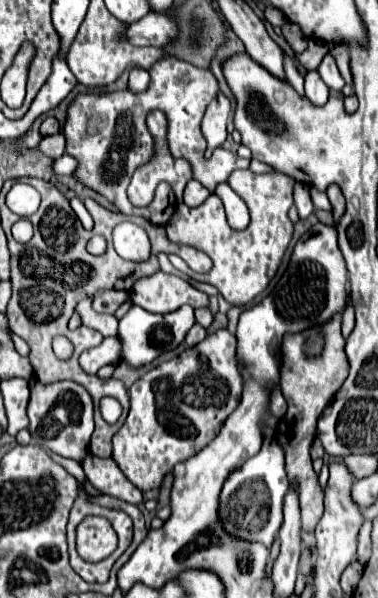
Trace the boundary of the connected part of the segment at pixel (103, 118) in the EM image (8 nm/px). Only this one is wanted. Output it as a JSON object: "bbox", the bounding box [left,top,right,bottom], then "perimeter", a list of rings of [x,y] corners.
{"bbox":[63,56,249,224],"perimeter":[[[175,56],[173,58],[165,58],[163,62],[157,62],[153,68],[151,68],[151,90],[145,90],[143,94],[131,94],[129,90],[123,90],[123,92],[111,92],[111,94],[81,94],[67,110],[67,124],[63,128],[63,134],[67,138],[67,154],[71,154],[73,158],[79,160],[79,170],[77,170],[77,178],[101,192],[103,196],[107,196],[107,200],[111,200],[123,214],[135,214],[135,216],[143,216],[147,218],[151,224],[165,224],[173,212],[173,208],[169,208],[171,204],[171,186],[167,182],[161,182],[159,184],[159,192],[155,194],[153,202],[145,208],[135,208],[129,198],[127,198],[127,186],[131,182],[131,176],[133,172],[141,166],[141,164],[147,164],[147,160],[151,158],[153,154],[153,138],[147,130],[147,124],[145,124],[145,118],[149,112],[153,110],[161,110],[165,112],[167,120],[169,120],[169,132],[167,132],[167,140],[169,140],[169,150],[173,156],[177,158],[187,158],[193,166],[193,178],[199,180],[209,192],[215,192],[217,184],[221,182],[227,182],[229,174],[233,170],[239,170],[239,168],[249,168],[249,160],[241,160],[237,154],[233,154],[233,168],[215,168],[213,162],[207,162],[203,158],[203,152],[207,148],[207,140],[201,132],[201,120],[203,120],[203,114],[205,114],[205,108],[207,104],[215,98],[215,94],[219,92],[219,86],[217,86],[217,80],[215,76],[209,72],[209,70],[203,70],[203,68],[197,68],[197,66],[191,66],[183,60],[177,60]]]}

